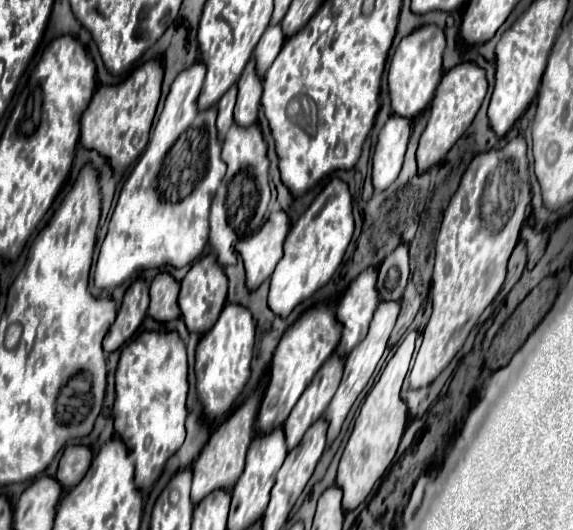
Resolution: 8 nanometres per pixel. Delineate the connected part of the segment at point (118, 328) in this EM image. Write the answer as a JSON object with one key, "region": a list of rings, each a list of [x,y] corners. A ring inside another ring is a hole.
{"region":[[[137,280],[125,292],[117,320],[109,328],[103,340],[103,350],[107,354],[119,350],[127,340],[133,338],[133,334],[139,330],[141,322],[147,316],[147,306],[149,306],[149,284],[143,280]]]}

